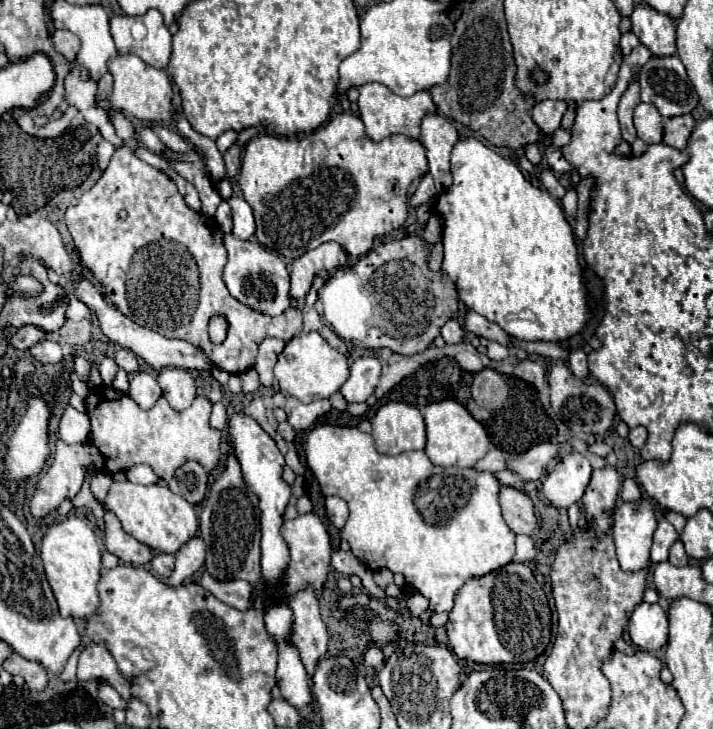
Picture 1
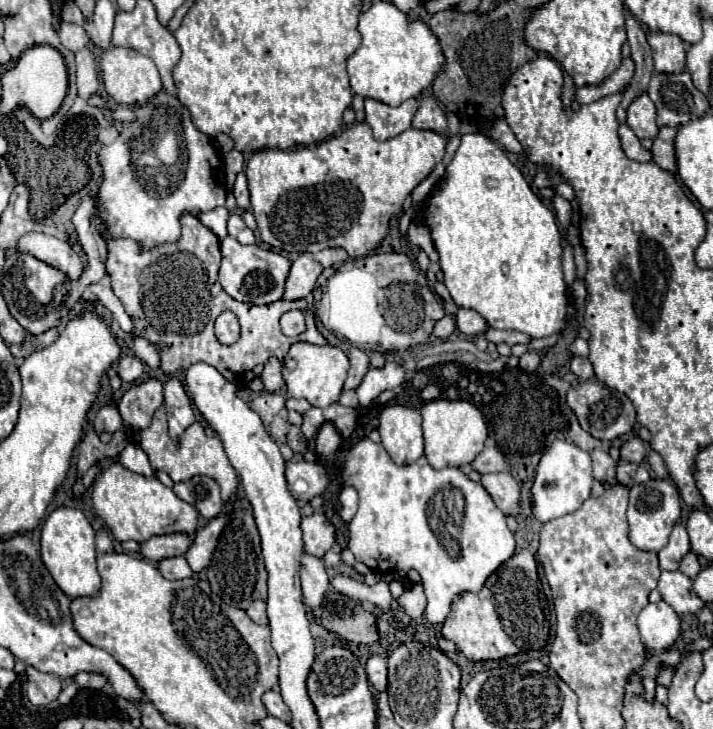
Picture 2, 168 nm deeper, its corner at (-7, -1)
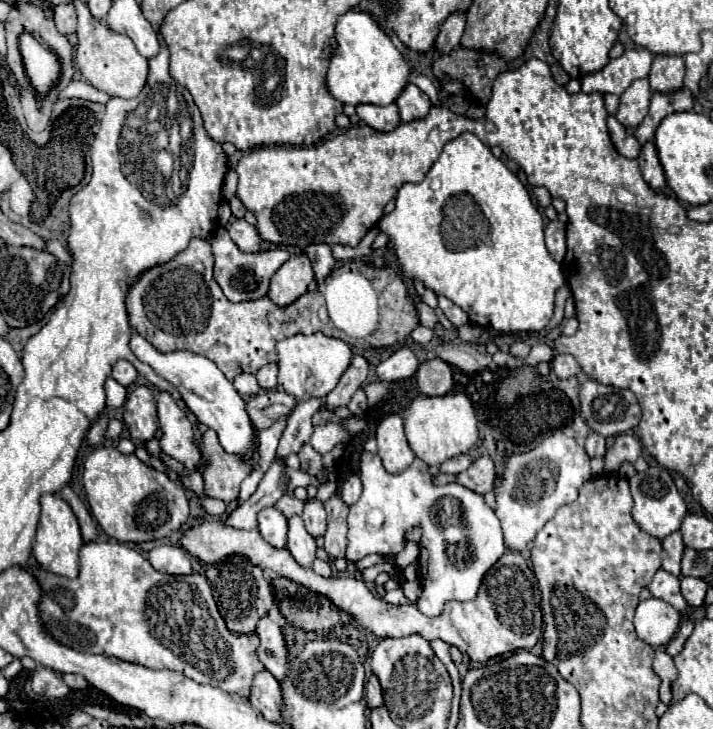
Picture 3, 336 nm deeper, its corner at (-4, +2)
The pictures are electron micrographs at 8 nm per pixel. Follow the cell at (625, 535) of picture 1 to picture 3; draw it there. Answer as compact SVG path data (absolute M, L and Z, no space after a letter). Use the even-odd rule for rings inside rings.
M649 467L645 473L637 473L629 479L629 485L631 485L631 495L633 495L633 519L635 523L639 525L641 531L645 531L647 535L651 537L657 537L657 539L665 539L669 533L677 531L685 513L687 513L687 507L685 507L685 501L683 497L679 495L671 475L667 469L663 467Z

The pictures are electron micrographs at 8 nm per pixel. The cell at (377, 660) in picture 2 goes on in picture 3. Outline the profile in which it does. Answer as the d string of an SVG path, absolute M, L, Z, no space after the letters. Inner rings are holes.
M371 675L365 683L365 701L367 701L367 707L373 709L373 707L379 707L383 703L383 693L381 693L381 685L379 685L379 679L375 675Z

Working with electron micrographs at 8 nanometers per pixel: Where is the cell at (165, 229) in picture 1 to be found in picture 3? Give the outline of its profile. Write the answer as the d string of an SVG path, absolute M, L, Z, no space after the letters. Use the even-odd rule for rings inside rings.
M193 237L189 247L175 255L175 259L143 271L127 291L127 315L131 327L145 337L157 351L191 351L211 359L221 373L233 381L241 373L257 373L263 365L277 361L275 345L293 335L323 333L347 341L347 335L319 319L313 307L317 293L305 293L287 307L277 307L269 297L257 301L233 303L225 299L221 287L213 277L211 243Z

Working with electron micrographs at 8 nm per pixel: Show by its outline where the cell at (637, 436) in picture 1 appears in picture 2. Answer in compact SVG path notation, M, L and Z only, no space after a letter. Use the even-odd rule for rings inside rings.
M636 436L636 438L628 438L622 446L620 446L620 460L624 462L634 462L640 464L646 456L646 448L644 442Z

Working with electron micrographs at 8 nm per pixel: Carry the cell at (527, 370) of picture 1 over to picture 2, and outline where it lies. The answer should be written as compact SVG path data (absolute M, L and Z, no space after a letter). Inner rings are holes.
M524 352L520 356L520 368L526 370L526 372L534 372L538 368L538 364L540 364L538 352Z

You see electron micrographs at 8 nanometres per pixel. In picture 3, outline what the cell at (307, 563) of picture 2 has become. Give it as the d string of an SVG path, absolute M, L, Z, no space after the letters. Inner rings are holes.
M291 517L289 519L289 537L287 537L287 549L295 557L301 567L311 569L315 561L315 539L305 531L303 519L301 517Z

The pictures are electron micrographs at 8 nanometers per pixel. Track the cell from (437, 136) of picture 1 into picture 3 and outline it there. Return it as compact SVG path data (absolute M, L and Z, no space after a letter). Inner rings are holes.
M409 83L403 89L403 93L397 99L397 105L399 105L399 115L401 115L403 123L415 121L415 119L423 119L431 111L429 97L417 85L413 85L413 83Z

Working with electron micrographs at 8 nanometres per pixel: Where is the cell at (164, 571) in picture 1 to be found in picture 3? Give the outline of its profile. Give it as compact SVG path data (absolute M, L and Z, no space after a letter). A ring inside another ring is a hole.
M177 545L153 547L147 553L147 559L161 573L169 573L169 575L189 575L191 573L189 555Z

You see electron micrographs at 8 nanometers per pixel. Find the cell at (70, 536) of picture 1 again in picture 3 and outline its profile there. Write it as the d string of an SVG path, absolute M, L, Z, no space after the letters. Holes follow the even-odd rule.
M57 493L41 497L41 519L37 527L37 539L33 545L33 555L41 569L53 571L55 575L65 575L67 579L77 577L77 555L81 549L81 529L75 513L71 511L69 503L63 501Z

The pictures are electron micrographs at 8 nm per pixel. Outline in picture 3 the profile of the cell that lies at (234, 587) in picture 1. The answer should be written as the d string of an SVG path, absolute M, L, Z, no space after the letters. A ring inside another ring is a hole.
M263 615L255 631L261 637L261 645L257 649L261 663L277 681L281 681L287 671L287 649L281 633L281 621L277 615Z

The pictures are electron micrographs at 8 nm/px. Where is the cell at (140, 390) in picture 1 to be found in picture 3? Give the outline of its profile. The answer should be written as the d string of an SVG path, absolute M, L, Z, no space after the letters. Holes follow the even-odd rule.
M147 385L133 387L123 405L123 421L133 439L153 439L157 429L157 405L155 391Z

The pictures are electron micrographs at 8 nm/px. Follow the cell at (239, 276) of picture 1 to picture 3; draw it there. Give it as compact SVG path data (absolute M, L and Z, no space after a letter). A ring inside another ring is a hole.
M217 227L213 231L213 235L209 237L209 241L213 247L213 255L215 255L215 281L219 283L219 287L223 289L223 293L229 301L251 301L251 299L265 297L269 293L271 277L289 259L289 253L281 251L281 249L245 253L233 243L233 239L229 237L225 227Z

